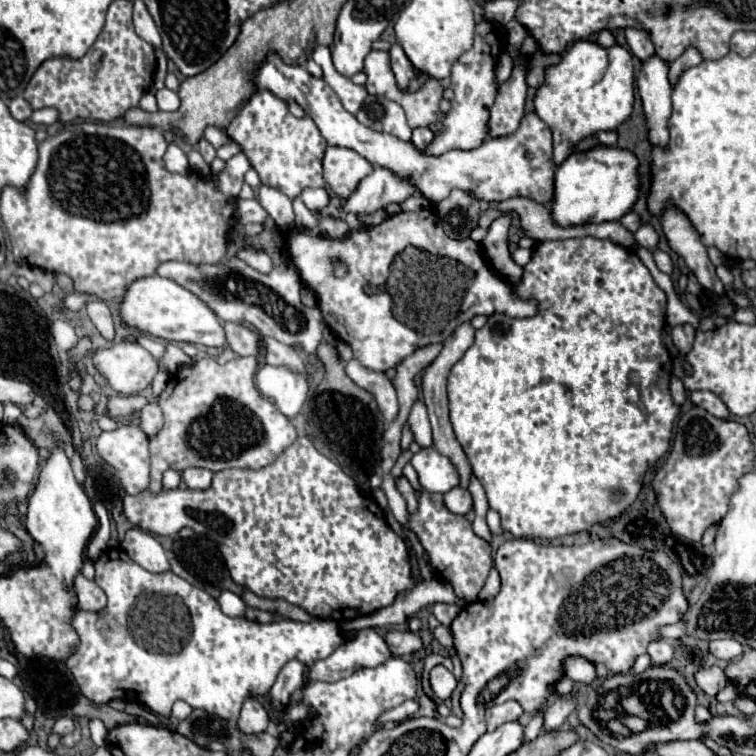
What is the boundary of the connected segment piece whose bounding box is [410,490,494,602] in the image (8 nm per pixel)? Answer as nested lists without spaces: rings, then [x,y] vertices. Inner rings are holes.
[[[422,490],[422,496],[418,498],[420,506],[418,512],[410,516],[410,528],[420,538],[424,550],[430,556],[430,564],[440,580],[446,580],[452,584],[452,588],[458,592],[458,596],[466,596],[466,600],[478,600],[478,592],[482,590],[490,568],[494,566],[492,560],[492,548],[482,538],[478,538],[472,532],[472,524],[458,514],[452,514],[444,502],[442,494],[430,494]]]

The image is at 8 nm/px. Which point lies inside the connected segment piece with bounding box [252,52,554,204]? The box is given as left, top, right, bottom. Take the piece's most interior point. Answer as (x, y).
(520, 164)

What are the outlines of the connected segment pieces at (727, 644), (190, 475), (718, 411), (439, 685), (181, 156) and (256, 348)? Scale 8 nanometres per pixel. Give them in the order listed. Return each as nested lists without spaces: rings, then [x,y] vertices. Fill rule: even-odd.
[[[732,638],[728,640],[712,640],[710,642],[710,652],[720,658],[720,660],[732,660],[732,658],[738,658],[742,656],[744,652],[744,646]]]
[[[186,468],[182,472],[182,482],[192,490],[204,490],[212,482],[212,472],[204,468]]]
[[[690,392],[690,398],[696,406],[708,410],[710,414],[714,414],[718,418],[728,418],[730,416],[726,404],[714,392]]]
[[[434,666],[432,672],[430,672],[430,686],[434,690],[434,696],[436,700],[446,700],[450,698],[450,694],[454,692],[456,688],[456,678],[452,676],[450,670],[446,670],[444,666]]]
[[[170,144],[166,154],[164,154],[164,164],[170,172],[174,174],[188,174],[190,172],[190,166],[188,166],[188,158],[186,154],[176,146],[176,144]]]
[[[224,322],[224,334],[226,334],[226,344],[232,348],[234,354],[238,356],[256,356],[260,352],[260,336],[240,324],[230,324]]]

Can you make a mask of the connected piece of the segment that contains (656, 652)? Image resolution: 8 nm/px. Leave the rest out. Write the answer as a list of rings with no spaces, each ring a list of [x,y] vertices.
[[[654,640],[648,644],[648,654],[654,664],[666,664],[672,660],[674,648],[666,640]]]

